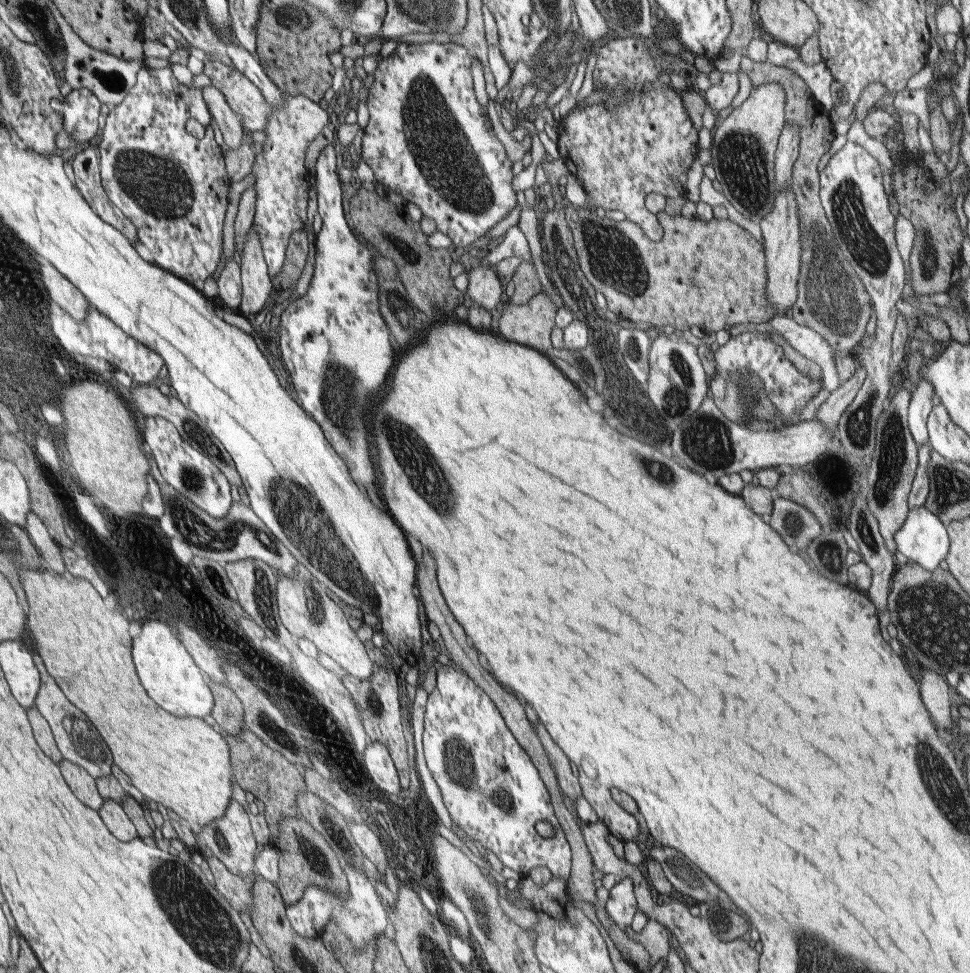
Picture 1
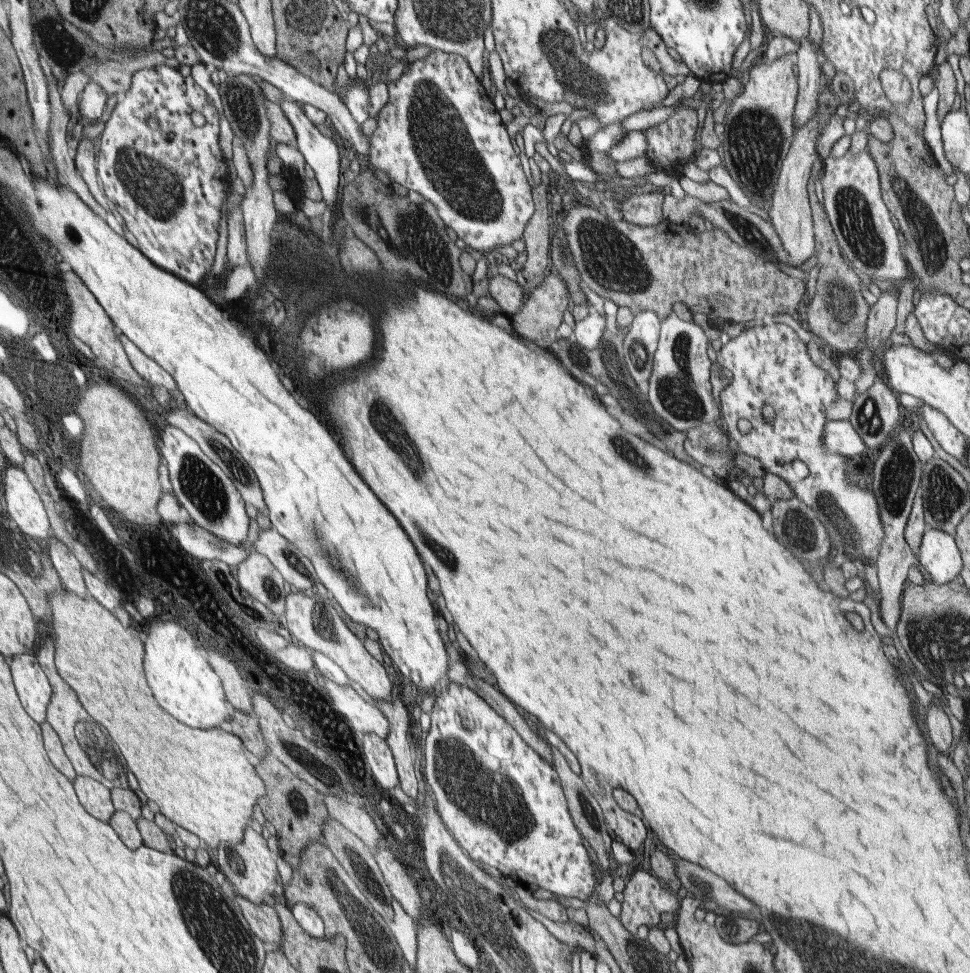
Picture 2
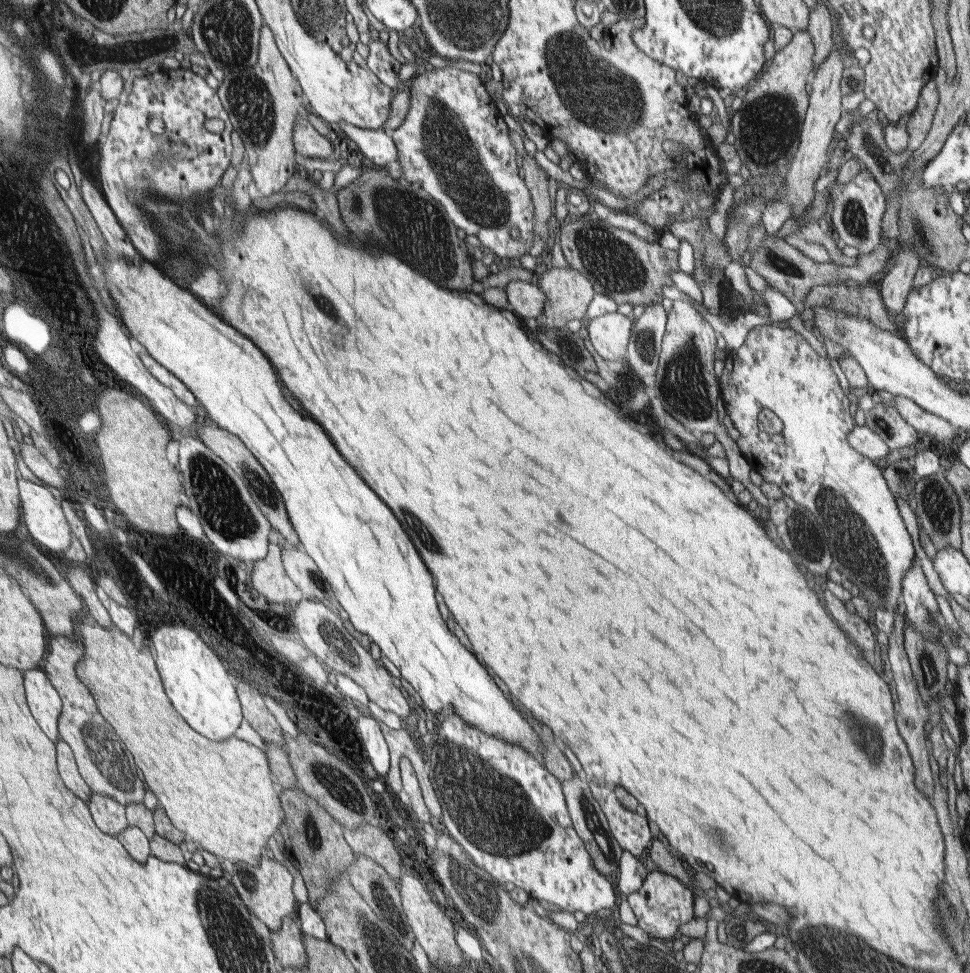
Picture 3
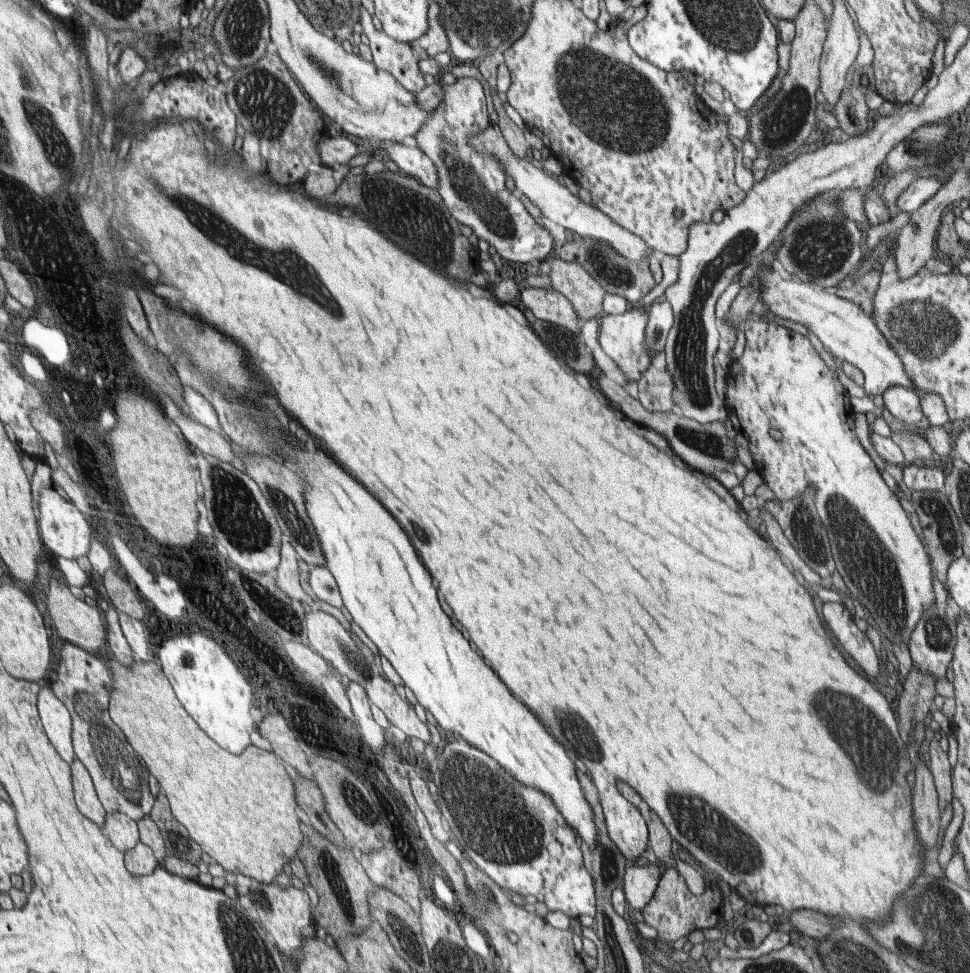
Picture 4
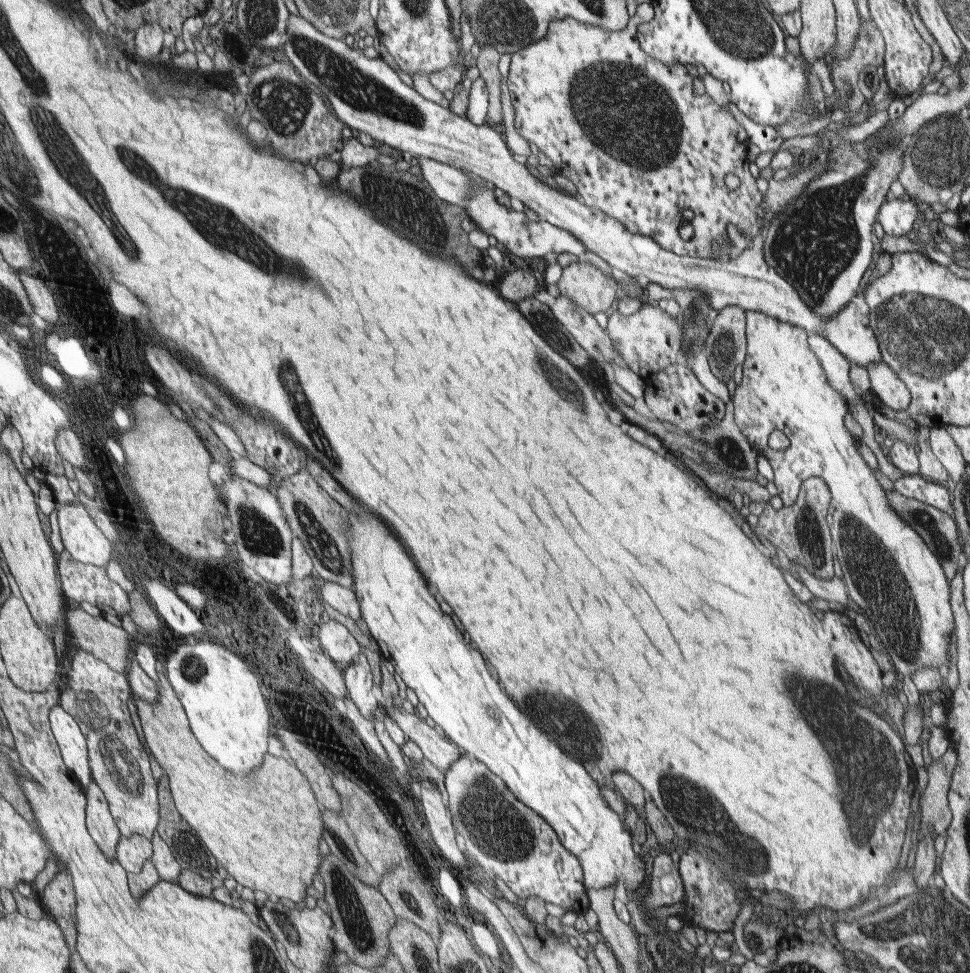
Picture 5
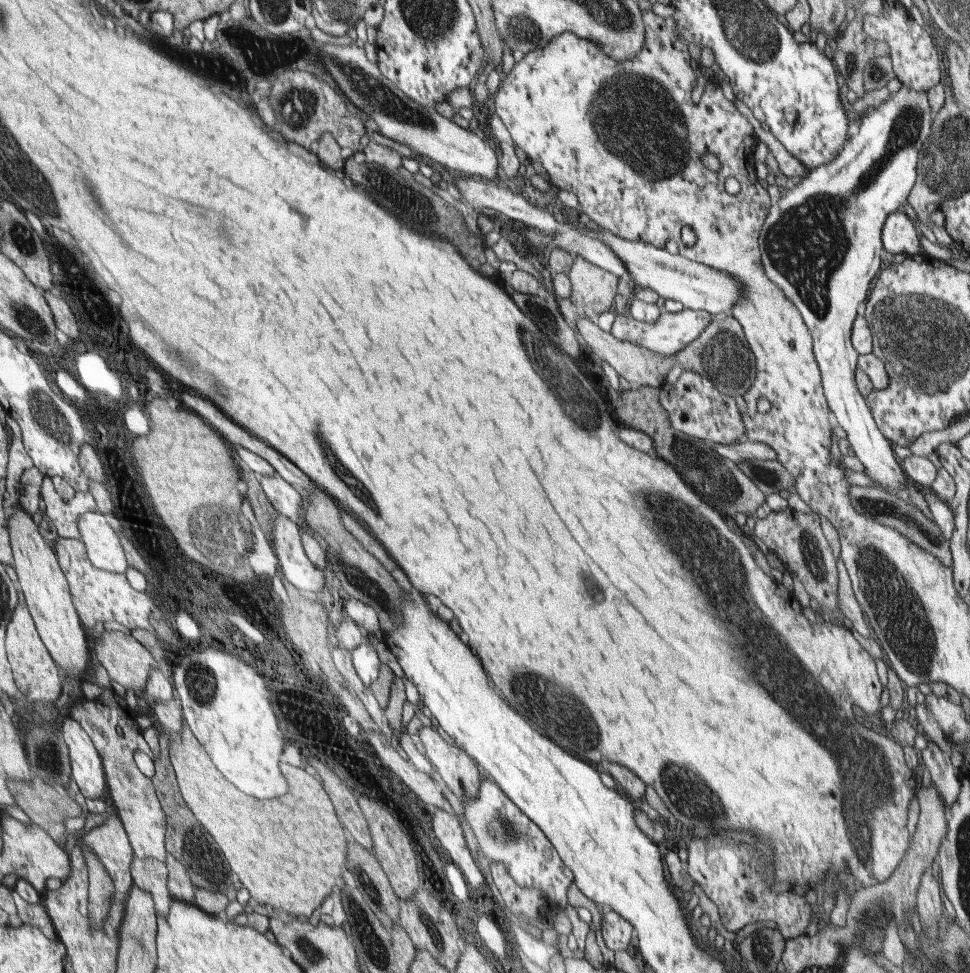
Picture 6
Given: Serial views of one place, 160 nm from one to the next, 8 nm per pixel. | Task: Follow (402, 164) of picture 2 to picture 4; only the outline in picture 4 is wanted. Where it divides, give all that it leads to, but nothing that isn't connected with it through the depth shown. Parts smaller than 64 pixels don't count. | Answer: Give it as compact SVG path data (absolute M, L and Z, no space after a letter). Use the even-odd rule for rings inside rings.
M456 78L454 84L443 84L440 87L444 94L444 99L436 109L432 110L430 119L422 125L422 129L416 133L413 145L418 146L424 151L430 160L436 165L439 174L438 194L448 205L452 216L460 220L462 224L470 226L473 230L473 236L482 238L489 242L489 246L494 246L497 253L512 262L531 263L533 259L542 260L548 256L552 246L554 246L554 237L550 231L543 226L532 224L532 216L526 212L524 204L520 202L518 196L512 196L506 190L506 173L497 156L493 154L478 154L469 144L469 140L480 132L486 132L490 128L490 116L486 108L486 92L478 78Z

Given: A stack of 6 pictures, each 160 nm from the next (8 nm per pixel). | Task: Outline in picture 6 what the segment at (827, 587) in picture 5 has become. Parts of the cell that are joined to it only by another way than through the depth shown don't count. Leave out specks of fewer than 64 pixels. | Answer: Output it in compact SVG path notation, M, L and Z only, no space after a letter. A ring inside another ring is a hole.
M840 557L837 561L838 571L838 604L843 612L843 616L851 620L852 627L857 630L864 638L870 637L870 632L864 621L864 611L860 608L860 604L856 602L851 580L846 569L846 565Z

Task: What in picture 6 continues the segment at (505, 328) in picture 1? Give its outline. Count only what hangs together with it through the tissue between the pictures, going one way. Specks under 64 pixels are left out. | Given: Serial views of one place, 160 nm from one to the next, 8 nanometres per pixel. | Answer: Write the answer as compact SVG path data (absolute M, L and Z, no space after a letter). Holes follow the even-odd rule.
M576 256L567 273L572 283L571 302L588 318L610 310L616 298L619 276Z

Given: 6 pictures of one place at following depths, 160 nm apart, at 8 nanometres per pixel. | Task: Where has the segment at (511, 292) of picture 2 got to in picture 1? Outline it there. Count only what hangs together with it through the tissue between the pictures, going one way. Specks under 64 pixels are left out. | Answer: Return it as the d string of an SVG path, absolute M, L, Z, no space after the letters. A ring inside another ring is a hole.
M479 266L467 272L469 272L470 279L466 292L474 303L489 310L505 304L505 280L497 275L493 267Z

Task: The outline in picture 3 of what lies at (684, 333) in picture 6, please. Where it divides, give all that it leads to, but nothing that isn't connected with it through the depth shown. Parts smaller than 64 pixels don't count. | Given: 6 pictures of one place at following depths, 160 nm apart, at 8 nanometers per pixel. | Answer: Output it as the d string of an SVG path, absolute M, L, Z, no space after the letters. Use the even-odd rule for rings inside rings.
M610 312L586 321L588 338L594 350L605 360L623 360L626 372L630 373L631 366L626 360L627 346L630 341L634 319L631 315L620 312Z

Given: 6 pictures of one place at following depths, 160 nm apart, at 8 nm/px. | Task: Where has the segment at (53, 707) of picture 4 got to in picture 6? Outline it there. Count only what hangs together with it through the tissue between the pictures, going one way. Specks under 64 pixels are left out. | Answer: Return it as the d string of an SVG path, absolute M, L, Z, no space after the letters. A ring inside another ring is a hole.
M71 717L64 719L60 730L70 751L73 780L81 793L86 798L104 796L107 776L101 756L89 733Z

